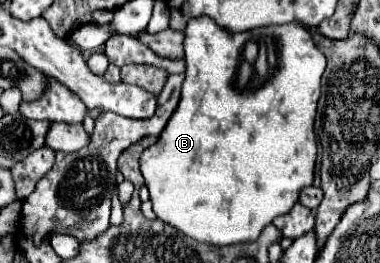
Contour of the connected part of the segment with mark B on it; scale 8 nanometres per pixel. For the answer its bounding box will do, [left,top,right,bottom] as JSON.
[140,16,326,246]

